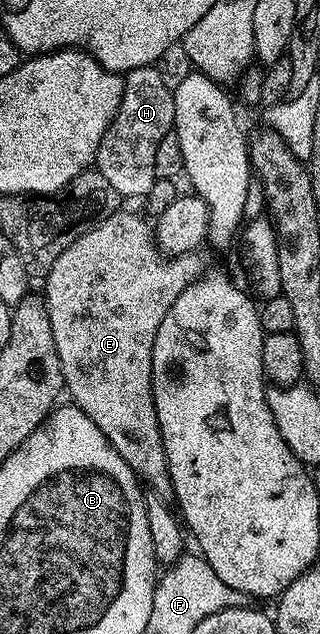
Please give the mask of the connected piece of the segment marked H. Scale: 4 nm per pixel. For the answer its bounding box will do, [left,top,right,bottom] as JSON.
[94,66,175,200]

